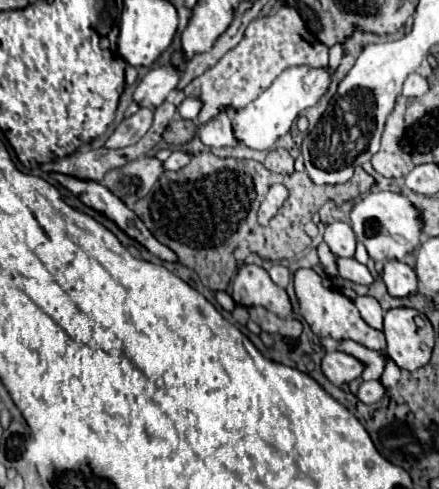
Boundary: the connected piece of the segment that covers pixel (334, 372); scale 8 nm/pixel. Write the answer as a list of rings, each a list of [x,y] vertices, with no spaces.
[[[340,350],[326,354],[322,360],[322,372],[334,386],[352,382],[354,378],[358,378],[362,374],[362,370],[364,370],[364,364],[358,358],[346,354],[346,352],[340,352]]]

